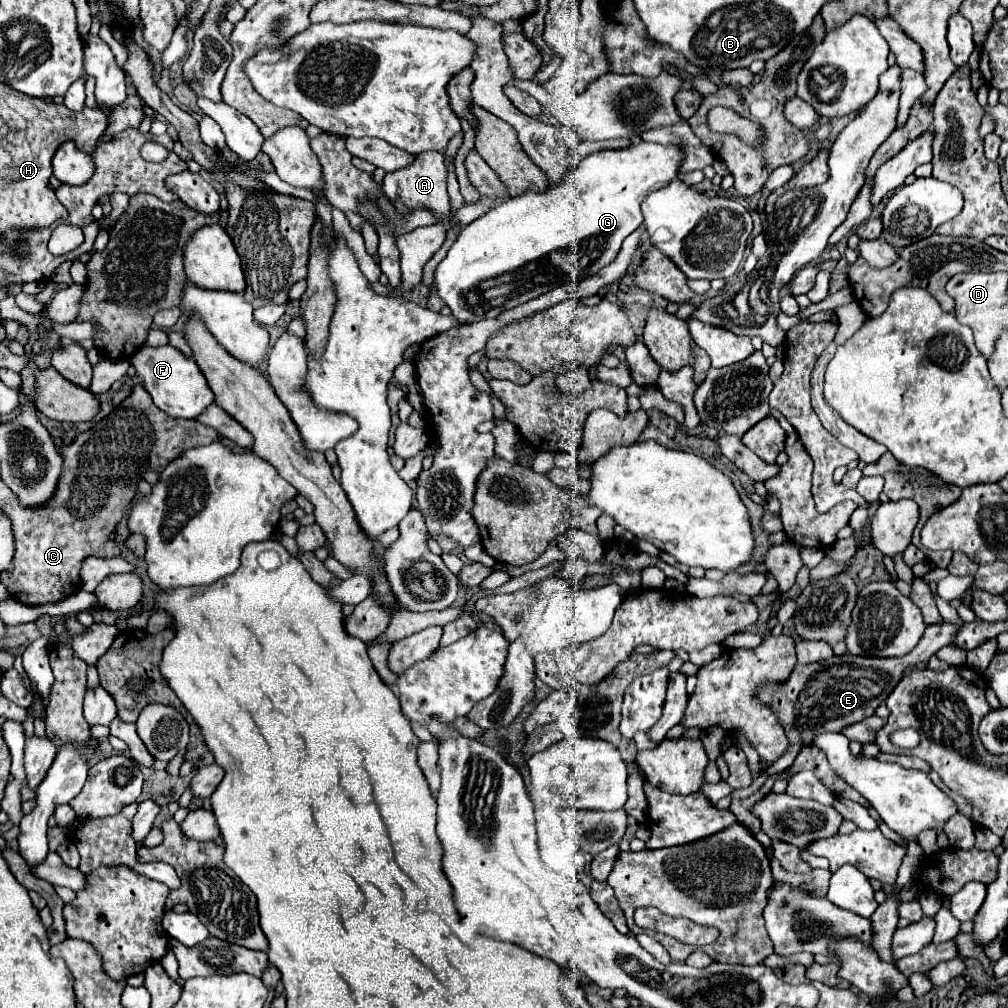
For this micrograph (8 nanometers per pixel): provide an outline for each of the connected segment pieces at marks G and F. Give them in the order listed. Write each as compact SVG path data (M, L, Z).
M654 142L632 144L628 150L602 150L586 156L574 170L568 170L560 182L542 190L542 194L526 192L518 198L500 202L490 212L464 226L446 258L434 268L432 286L436 288L436 294L462 324L470 324L484 318L496 318L502 314L502 310L510 310L518 304L538 298L556 286L596 274L614 262L624 238L644 222L640 204L650 192L664 188L678 174L680 160L680 148Z
M170 344L158 348L146 346L138 350L132 356L132 364L136 368L136 374L142 378L144 388L152 396L154 404L172 418L196 418L214 402L214 394L196 362L192 358L186 358Z

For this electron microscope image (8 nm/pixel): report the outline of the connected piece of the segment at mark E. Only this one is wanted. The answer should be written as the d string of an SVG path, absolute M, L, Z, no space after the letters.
M950 622L930 624L918 646L902 658L870 658L844 654L808 666L796 664L786 682L778 682L778 686L758 686L758 700L764 702L764 706L770 706L770 710L774 710L774 714L780 718L790 746L810 746L814 744L814 736L818 736L824 730L840 732L844 726L856 724L872 716L874 710L888 698L888 694L900 682L904 670L908 666L928 660L934 652L948 646L956 638L958 630L960 628Z

